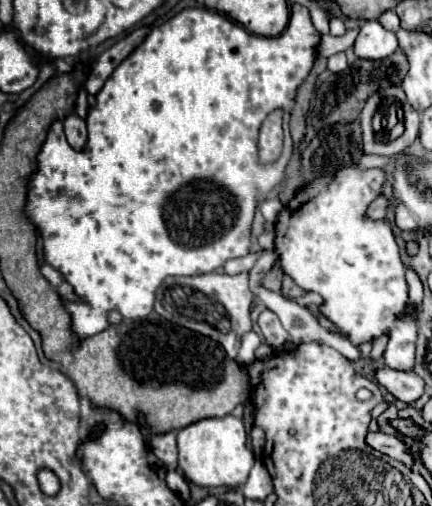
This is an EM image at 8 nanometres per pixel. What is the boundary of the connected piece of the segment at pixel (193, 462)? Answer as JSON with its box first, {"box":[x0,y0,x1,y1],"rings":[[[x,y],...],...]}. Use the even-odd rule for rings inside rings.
{"box":[177,414,255,488],"rings":[[[233,414],[221,418],[203,418],[181,430],[177,430],[178,467],[183,474],[207,488],[217,486],[241,486],[249,478],[255,464],[253,452],[247,448],[247,432],[241,418]]]}

